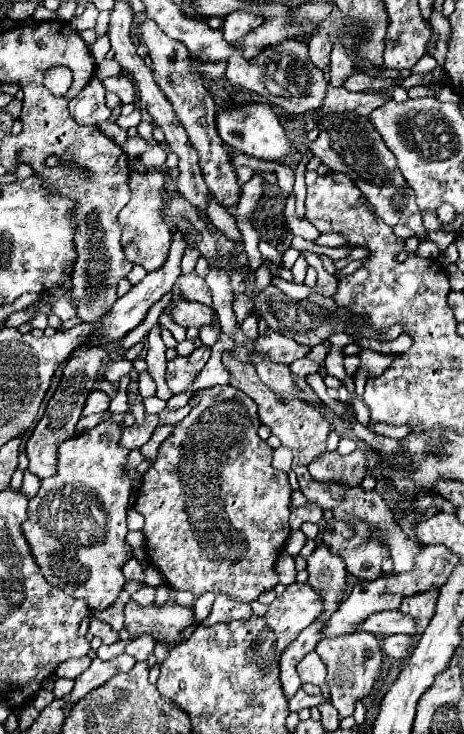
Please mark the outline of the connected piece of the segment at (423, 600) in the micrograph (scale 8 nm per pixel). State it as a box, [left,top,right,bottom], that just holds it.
[398,587,438,647]

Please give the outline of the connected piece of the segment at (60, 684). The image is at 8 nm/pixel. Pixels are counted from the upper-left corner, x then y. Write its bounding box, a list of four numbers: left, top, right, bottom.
[52,679,74,699]

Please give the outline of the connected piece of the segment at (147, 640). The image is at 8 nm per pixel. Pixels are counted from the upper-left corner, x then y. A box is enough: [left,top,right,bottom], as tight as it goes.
[126,635,154,661]

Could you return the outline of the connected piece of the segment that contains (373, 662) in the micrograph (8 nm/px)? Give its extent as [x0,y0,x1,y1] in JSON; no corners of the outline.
[316,633,384,717]

